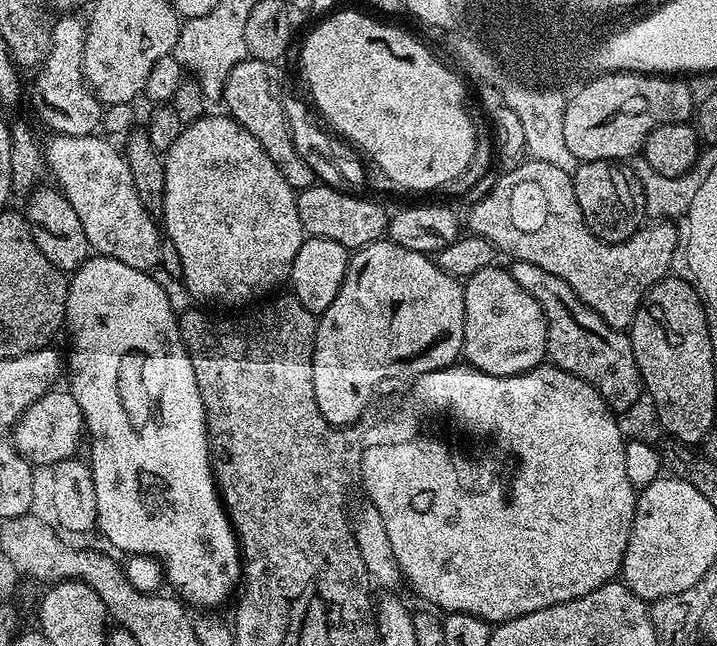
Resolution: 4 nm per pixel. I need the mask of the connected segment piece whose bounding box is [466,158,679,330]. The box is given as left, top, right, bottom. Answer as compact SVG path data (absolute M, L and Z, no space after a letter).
M528 158L499 178L501 180L473 206L468 220L466 216L467 231L473 236L486 238L497 253L504 255L505 252L512 260L534 262L534 266L542 266L542 270L562 278L562 282L566 282L566 286L570 286L570 290L574 290L574 294L578 294L578 298L582 298L582 302L597 312L611 328L627 329L644 295L672 272L672 260L679 240L676 225L657 219L645 223L622 243L608 244L599 240L586 226L582 210L578 210L578 202L574 198L572 174L558 170L557 166L548 162Z

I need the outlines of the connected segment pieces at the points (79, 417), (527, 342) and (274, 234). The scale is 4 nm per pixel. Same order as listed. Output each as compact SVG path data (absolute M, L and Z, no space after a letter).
M49 390L44 396L39 396L20 415L17 424L12 426L12 441L18 454L25 456L33 466L62 462L75 457L77 448L86 436L84 415L71 391L56 391Z
M493 266L483 268L467 277L464 285L464 351L463 359L471 367L495 376L517 376L539 368L545 363L548 350L548 324L544 321L542 310L518 282L514 282L511 271L507 267Z
M205 114L193 124L182 128L177 140L166 151L164 169L166 170L166 198L162 228L166 233L167 243L172 244L182 258L182 283L188 287L188 292L194 299L205 300L208 304L248 304L251 300L266 295L271 288L278 287L283 280L285 283L291 277L292 263L306 238L304 227L298 218L297 193L288 185L286 178L282 178L278 166L270 162L266 150L258 146L258 138L254 138L254 134L247 132L239 122L227 114L221 114L221 116Z

